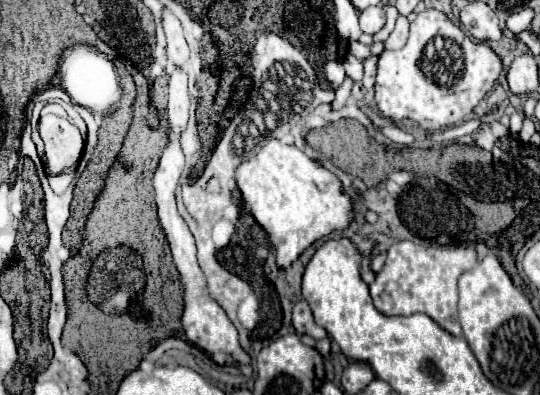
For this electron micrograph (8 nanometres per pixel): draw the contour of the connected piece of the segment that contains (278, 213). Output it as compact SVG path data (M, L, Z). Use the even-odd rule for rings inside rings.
M269 138L253 158L239 166L235 180L243 194L245 208L249 208L269 234L281 268L289 268L317 238L347 228L353 218L353 200L341 190L339 178L331 170L315 164L297 146L281 144L275 138Z

